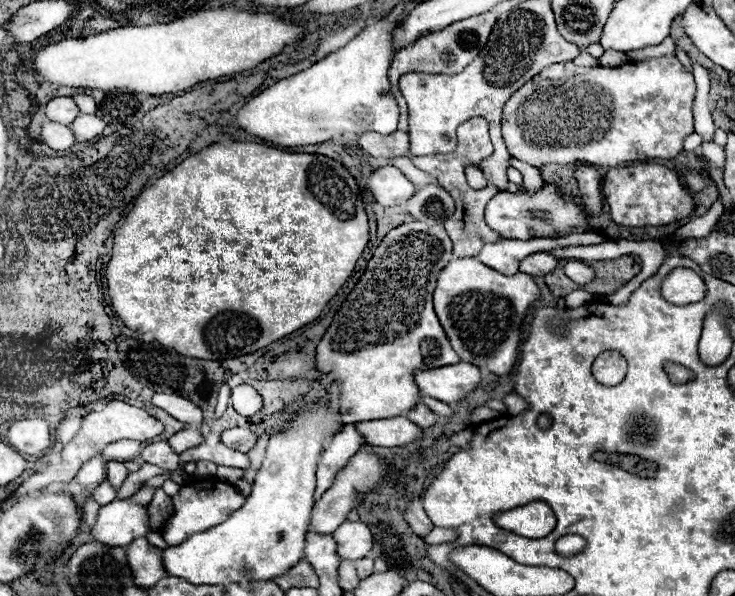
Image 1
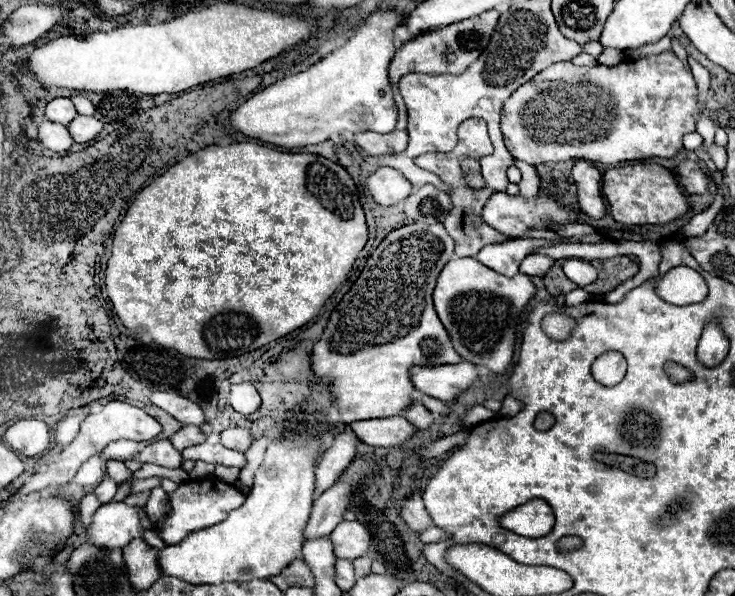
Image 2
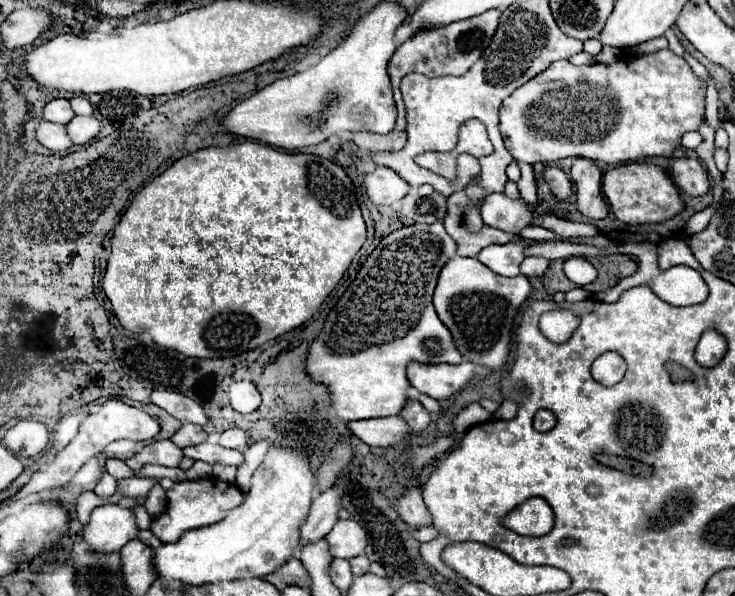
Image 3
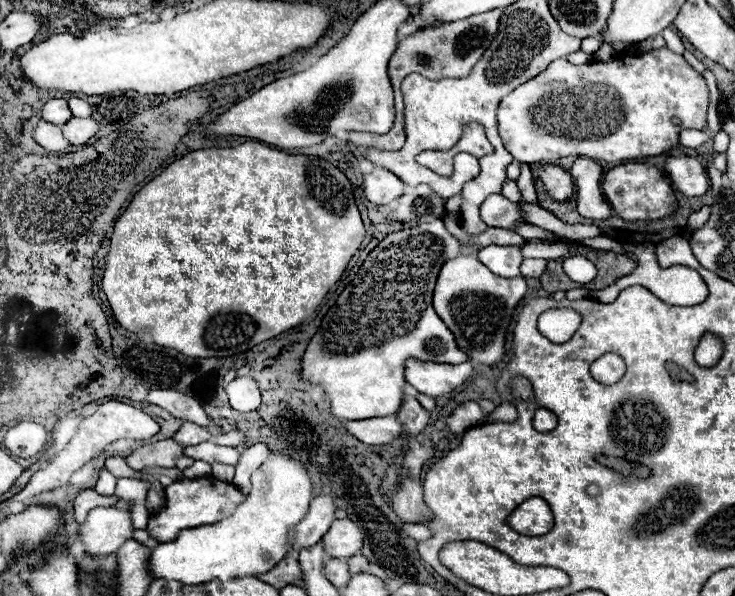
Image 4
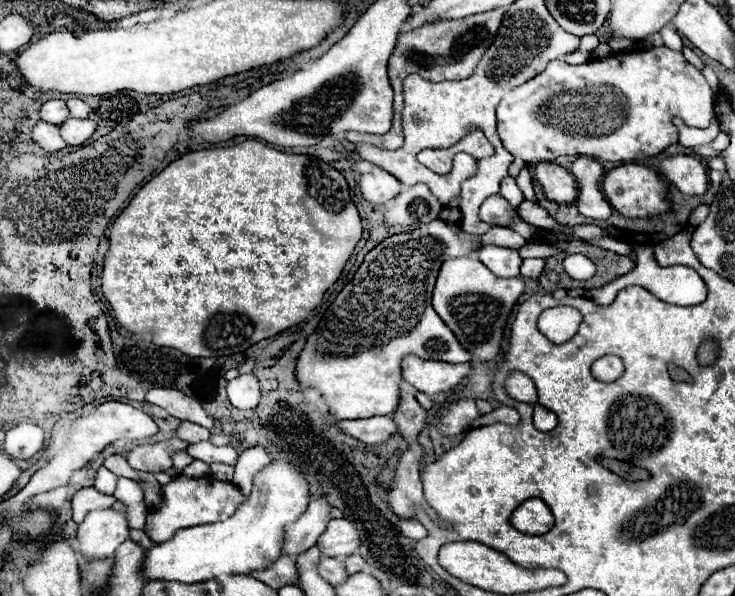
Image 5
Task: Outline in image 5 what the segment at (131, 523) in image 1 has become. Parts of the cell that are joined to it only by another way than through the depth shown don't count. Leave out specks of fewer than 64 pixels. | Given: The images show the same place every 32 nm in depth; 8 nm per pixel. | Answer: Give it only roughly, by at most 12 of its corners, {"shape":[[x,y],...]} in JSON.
{"shape":[[90,510],[78,524],[80,552],[108,558],[130,538],[124,512]]}

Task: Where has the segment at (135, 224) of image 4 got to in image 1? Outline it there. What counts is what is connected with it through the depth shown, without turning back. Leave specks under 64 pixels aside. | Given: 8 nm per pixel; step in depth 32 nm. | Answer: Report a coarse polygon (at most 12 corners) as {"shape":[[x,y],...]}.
{"shape":[[212,144],[106,268],[126,328],[202,360],[320,316],[370,226],[324,154]]}

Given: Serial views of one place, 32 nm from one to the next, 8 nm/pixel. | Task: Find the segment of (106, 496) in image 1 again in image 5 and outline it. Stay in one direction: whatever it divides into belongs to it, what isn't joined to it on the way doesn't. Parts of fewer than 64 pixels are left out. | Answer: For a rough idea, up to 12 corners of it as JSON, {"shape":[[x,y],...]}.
{"shape":[[102,466],[94,488],[102,494],[112,494],[118,476]]}

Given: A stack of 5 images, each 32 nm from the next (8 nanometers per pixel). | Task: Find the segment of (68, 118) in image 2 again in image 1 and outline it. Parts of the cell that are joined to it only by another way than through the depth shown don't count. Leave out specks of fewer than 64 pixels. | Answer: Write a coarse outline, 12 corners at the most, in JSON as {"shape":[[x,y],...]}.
{"shape":[[70,96],[54,98],[46,106],[48,120],[72,124],[80,114]]}

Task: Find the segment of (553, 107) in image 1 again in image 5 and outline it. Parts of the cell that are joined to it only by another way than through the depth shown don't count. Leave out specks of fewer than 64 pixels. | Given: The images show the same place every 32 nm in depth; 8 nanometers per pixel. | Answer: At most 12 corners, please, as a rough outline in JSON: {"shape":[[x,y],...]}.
{"shape":[[666,46],[552,60],[496,108],[526,164],[608,162],[708,128],[712,90]]}

